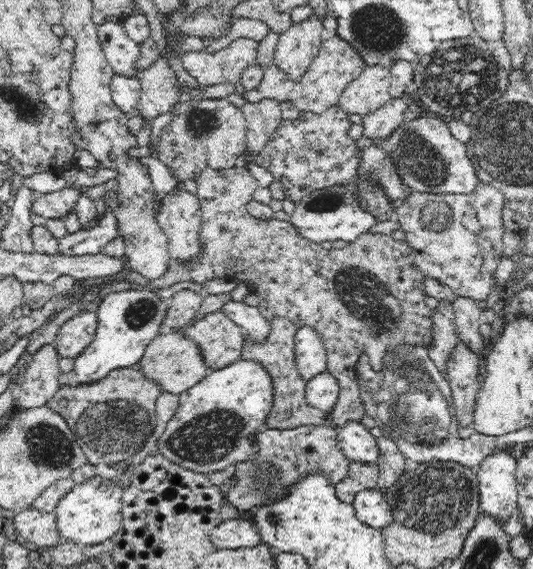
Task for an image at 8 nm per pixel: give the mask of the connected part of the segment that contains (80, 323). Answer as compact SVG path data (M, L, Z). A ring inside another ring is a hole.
M94 310L83 311L67 320L59 329L55 342L60 357L75 358L81 354L96 335L98 316Z

